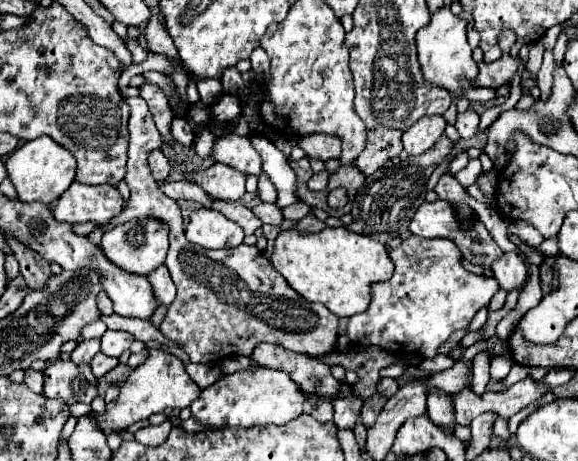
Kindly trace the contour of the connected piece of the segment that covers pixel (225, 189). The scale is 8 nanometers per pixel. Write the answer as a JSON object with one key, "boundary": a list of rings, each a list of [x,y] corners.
{"boundary":[[[214,163],[212,167],[208,167],[204,171],[200,171],[200,169],[192,171],[192,179],[214,201],[238,201],[246,193],[246,189],[244,189],[246,177],[240,171],[220,165],[220,163]]]}

